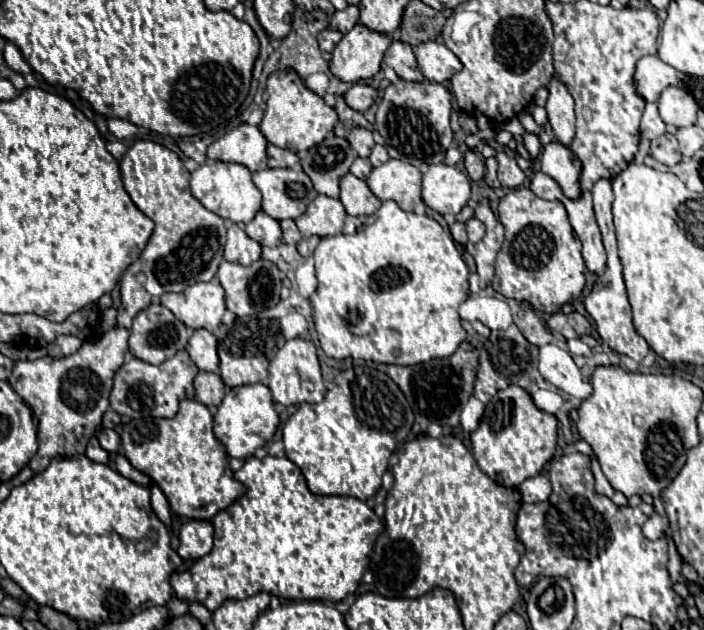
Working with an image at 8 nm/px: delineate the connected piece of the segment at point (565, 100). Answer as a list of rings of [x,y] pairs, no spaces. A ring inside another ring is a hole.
[[[552,76],[548,84],[548,120],[552,126],[552,132],[556,140],[562,140],[562,144],[570,144],[574,138],[574,98],[570,96],[568,88],[564,82],[558,80],[558,76]]]

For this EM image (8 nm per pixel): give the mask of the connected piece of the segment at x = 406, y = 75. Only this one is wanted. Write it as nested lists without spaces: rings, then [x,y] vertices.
[[[400,40],[392,42],[384,54],[384,64],[390,66],[402,80],[412,80],[412,82],[424,80],[422,72],[416,68],[416,58],[410,44],[404,44]]]

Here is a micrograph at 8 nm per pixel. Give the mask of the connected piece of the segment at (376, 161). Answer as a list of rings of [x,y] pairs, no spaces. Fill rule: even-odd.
[[[374,146],[372,148],[372,154],[370,154],[370,164],[372,166],[380,166],[380,164],[384,164],[384,162],[388,162],[390,160],[390,156],[388,156],[388,152],[386,152],[386,148],[384,146]]]

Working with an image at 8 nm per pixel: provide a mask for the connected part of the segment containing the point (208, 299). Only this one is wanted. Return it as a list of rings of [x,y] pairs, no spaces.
[[[198,282],[180,294],[162,294],[160,304],[166,306],[188,328],[204,328],[214,332],[226,312],[224,288],[214,282]]]

